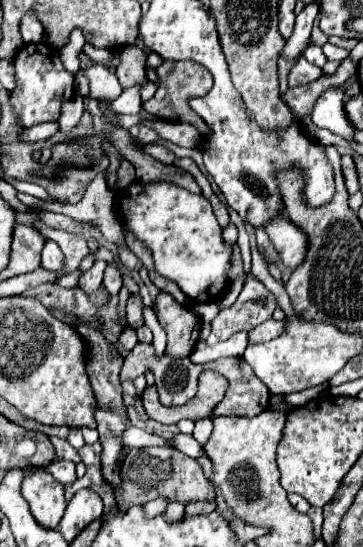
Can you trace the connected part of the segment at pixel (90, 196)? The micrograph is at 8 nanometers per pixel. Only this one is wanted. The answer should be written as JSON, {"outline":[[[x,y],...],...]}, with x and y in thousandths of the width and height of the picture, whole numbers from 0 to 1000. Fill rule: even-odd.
{"outline":[[[275,316],[248,335],[248,342],[237,346],[237,356],[209,375],[124,367],[58,351],[50,351],[47,360],[69,375],[99,377],[113,386],[171,389],[209,400],[209,404],[253,408],[259,415],[270,415],[281,422],[281,430],[303,444],[347,448],[325,393],[320,393],[320,364],[314,364],[314,353],[303,353],[292,342],[287,316]]]}

